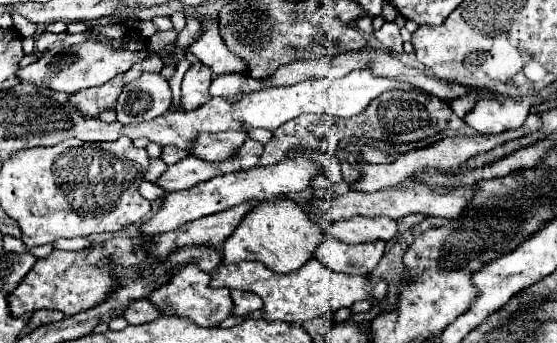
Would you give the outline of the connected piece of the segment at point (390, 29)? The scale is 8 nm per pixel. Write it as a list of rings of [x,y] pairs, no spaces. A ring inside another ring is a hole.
[[[383,23],[379,31],[373,33],[383,49],[391,53],[403,53],[403,39],[399,35],[399,27],[395,23]]]

